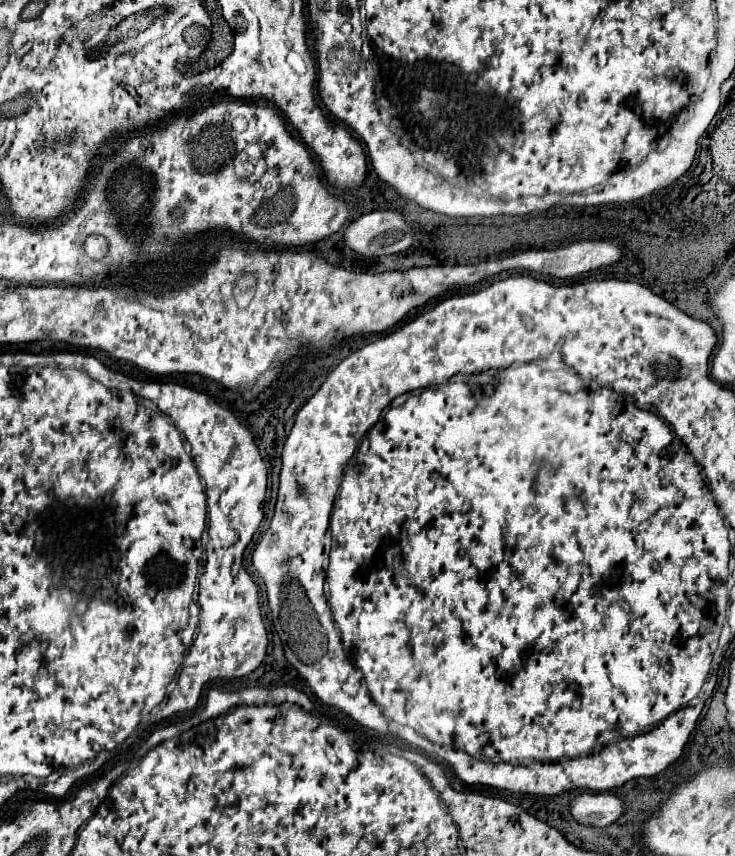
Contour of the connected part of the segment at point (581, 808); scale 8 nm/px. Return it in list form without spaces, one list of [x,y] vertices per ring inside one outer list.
[[[584,792],[572,802],[572,816],[586,826],[608,826],[616,822],[626,810],[626,804],[616,794]]]

